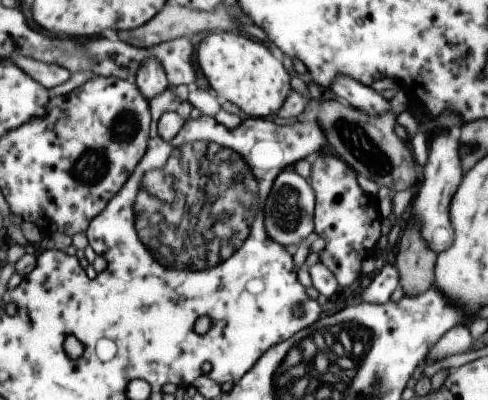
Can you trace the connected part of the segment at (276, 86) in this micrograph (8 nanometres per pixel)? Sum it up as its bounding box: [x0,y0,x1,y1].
[196,32,291,118]

